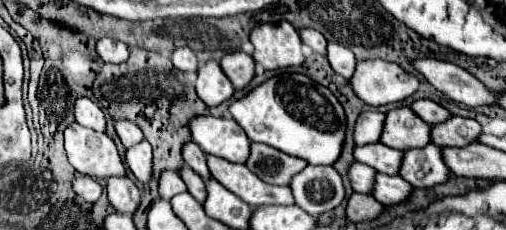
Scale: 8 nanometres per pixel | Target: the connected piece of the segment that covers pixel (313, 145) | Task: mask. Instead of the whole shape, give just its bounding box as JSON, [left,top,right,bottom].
[229,73,347,165]

